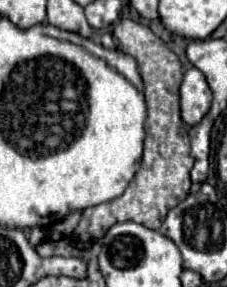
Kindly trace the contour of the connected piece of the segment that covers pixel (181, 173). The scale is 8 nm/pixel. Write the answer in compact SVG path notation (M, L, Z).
M128 18L120 20L114 26L112 38L118 50L136 58L140 76L144 80L144 96L148 104L144 154L142 154L140 170L136 172L132 184L128 184L122 196L106 204L90 206L82 212L82 222L74 232L78 240L102 238L108 232L108 228L116 222L136 222L146 228L158 230L168 210L174 208L180 202L180 198L184 200L190 190L190 170L192 170L194 160L190 156L190 140L186 136L186 128L180 120L178 88L180 88L184 72L182 72L182 64L178 56L172 50L168 50L166 44L158 36L154 36L148 26L142 26Z

